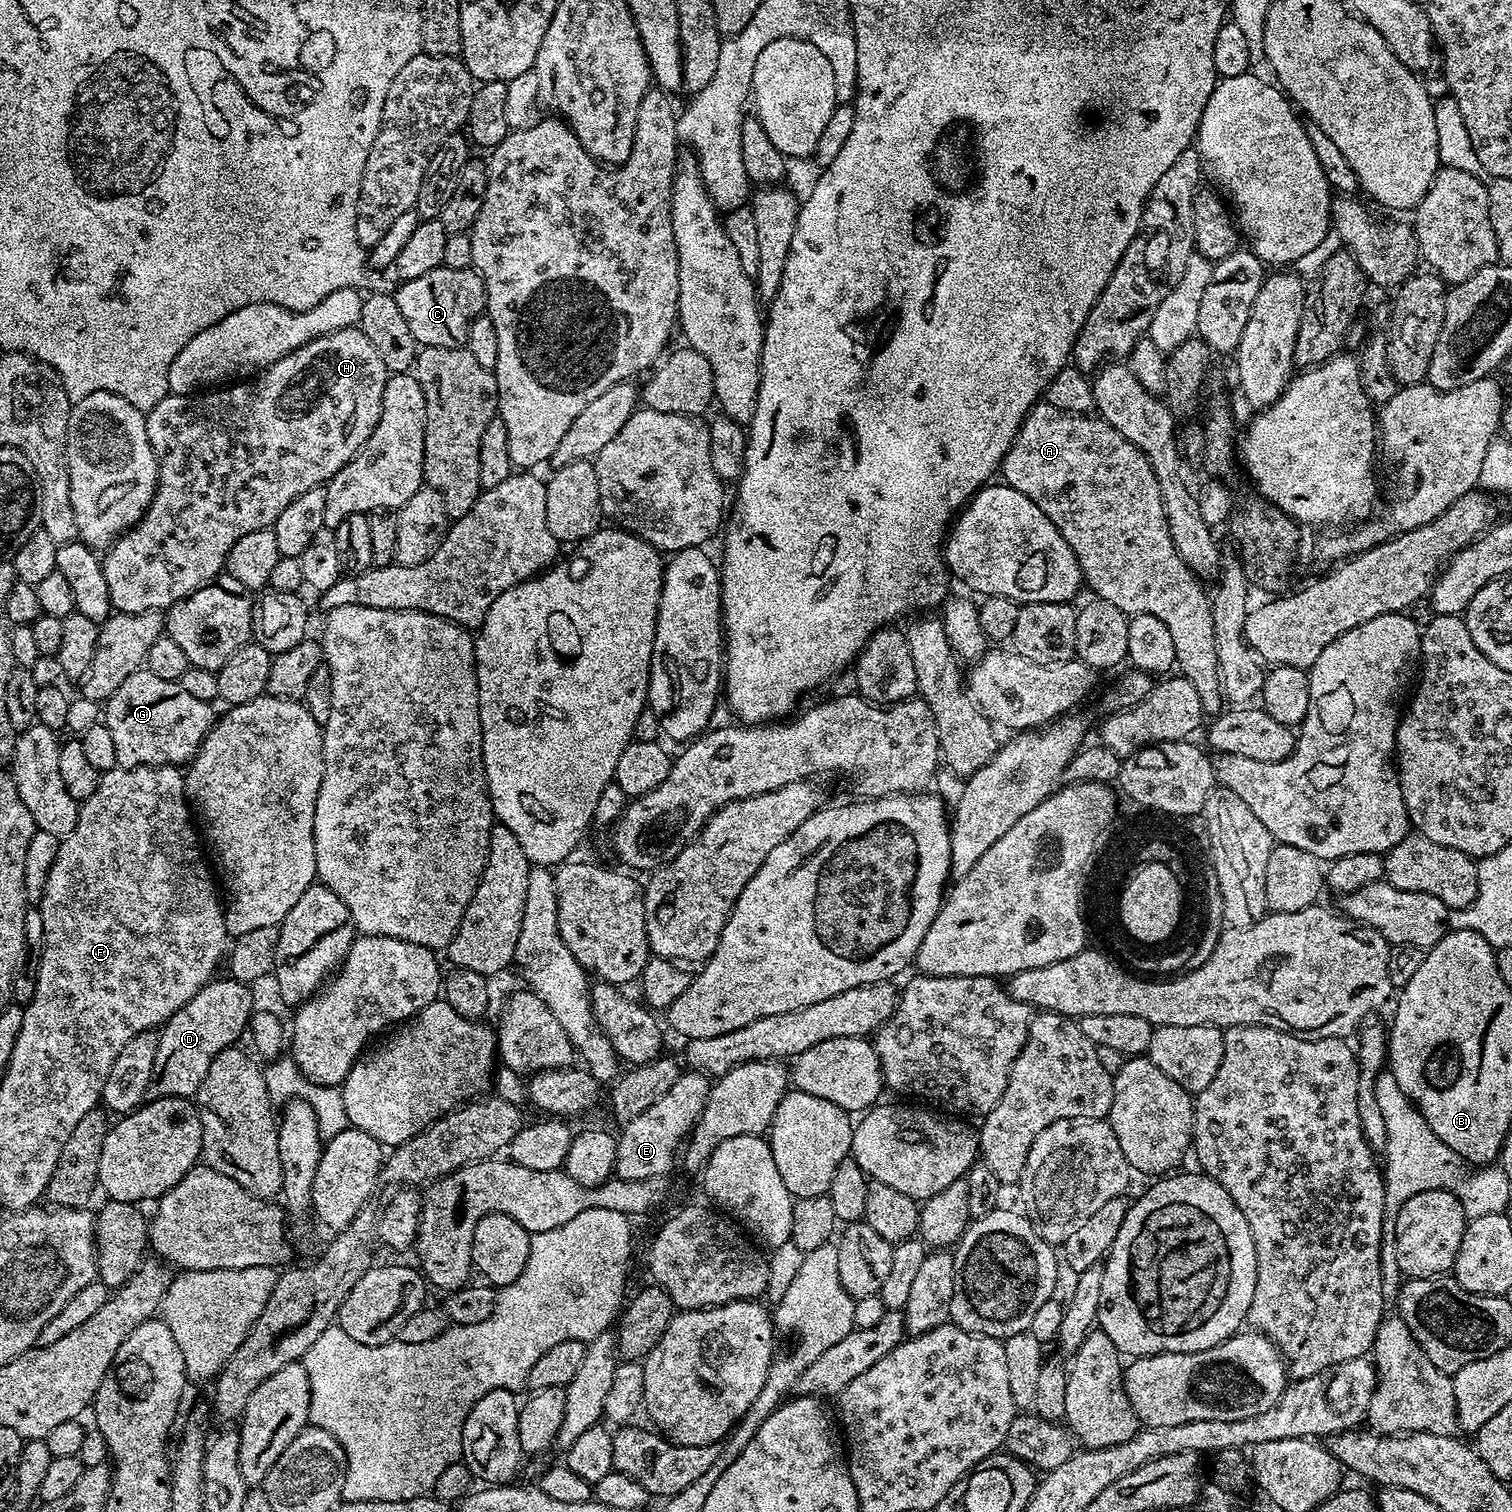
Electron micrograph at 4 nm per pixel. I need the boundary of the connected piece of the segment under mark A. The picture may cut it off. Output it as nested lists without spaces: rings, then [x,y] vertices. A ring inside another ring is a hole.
[[[1037,402],[1028,411],[1010,450],[1004,455],[1002,480],[1026,494],[1026,498],[1058,526],[1062,538],[1066,538],[1070,550],[1074,550],[1078,558],[1083,583],[1092,587],[1093,597],[1110,602],[1110,606],[1118,606],[1118,610],[1129,617],[1150,614],[1164,623],[1174,642],[1175,667],[1179,675],[1185,676],[1194,690],[1198,690],[1198,702],[1202,702],[1205,713],[1212,718],[1219,716],[1226,701],[1220,688],[1212,602],[1209,593],[1204,593],[1200,585],[1203,583],[1188,569],[1170,538],[1158,478],[1154,478],[1154,470],[1146,457],[1099,415],[1067,412],[1053,404]]]

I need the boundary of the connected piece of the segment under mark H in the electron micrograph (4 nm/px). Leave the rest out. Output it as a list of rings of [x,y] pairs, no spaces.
[[[358,326],[334,330],[330,334],[322,334],[296,350],[278,358],[268,368],[259,373],[260,380],[253,379],[252,385],[248,382],[232,382],[227,386],[217,387],[215,390],[204,390],[199,394],[190,396],[173,396],[171,394],[162,398],[158,406],[154,406],[146,413],[146,434],[150,438],[150,446],[156,455],[158,462],[158,482],[156,483],[156,493],[150,502],[148,509],[144,511],[144,516],[134,527],[122,533],[113,544],[108,545],[102,556],[104,573],[106,574],[106,590],[110,590],[110,602],[116,612],[129,612],[138,614],[139,612],[154,612],[166,610],[174,602],[186,598],[194,590],[201,588],[203,584],[215,581],[219,572],[225,571],[228,555],[238,542],[238,538],[246,538],[254,530],[271,528],[275,524],[278,514],[298,498],[298,494],[306,494],[306,490],[327,485],[328,481],[355,458],[366,438],[378,426],[378,418],[382,414],[382,394],[386,390],[386,382],[390,373],[386,362],[374,350],[370,338],[362,334]]]

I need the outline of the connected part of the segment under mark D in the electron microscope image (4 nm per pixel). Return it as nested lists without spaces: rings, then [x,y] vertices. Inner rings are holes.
[[[220,979],[209,980],[202,991],[194,994],[194,998],[159,1029],[158,1055],[154,1057],[154,1074],[148,1087],[151,1099],[195,1097],[202,1078],[206,1078],[206,1070],[210,1070],[210,1062],[214,1062],[222,1050],[233,1047],[243,1032],[245,1035],[254,1011],[252,992],[248,989],[251,987],[242,980]]]

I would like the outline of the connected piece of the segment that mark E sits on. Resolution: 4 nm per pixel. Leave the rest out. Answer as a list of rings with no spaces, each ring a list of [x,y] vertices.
[[[688,1070],[681,1074],[678,1082],[674,1082],[674,1086],[670,1086],[665,1096],[658,1098],[650,1110],[642,1110],[638,1118],[627,1121],[621,1127],[624,1129],[618,1132],[616,1142],[615,1175],[621,1180],[649,1180],[654,1176],[668,1176],[671,1168],[678,1164],[678,1153],[691,1136],[710,1093],[712,1084],[705,1073]]]

